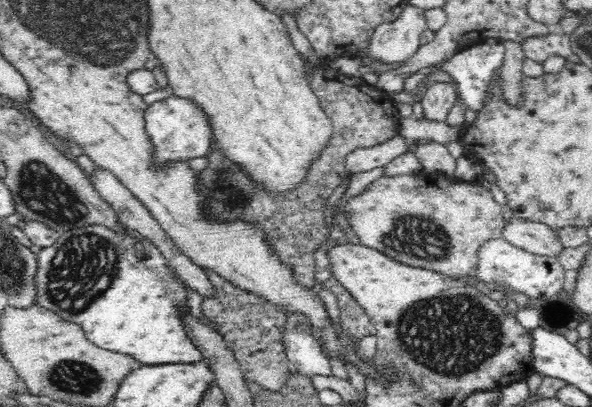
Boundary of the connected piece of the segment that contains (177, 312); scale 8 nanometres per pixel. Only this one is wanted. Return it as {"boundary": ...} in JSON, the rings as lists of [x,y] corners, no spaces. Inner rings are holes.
{"boundary":[[[105,224],[65,230],[53,245],[41,249],[37,267],[39,303],[81,323],[94,345],[133,354],[147,365],[204,360],[185,326],[185,317],[192,315],[189,287],[161,250],[139,232],[119,232]],[[107,261],[115,265],[113,275],[107,275]]]}

